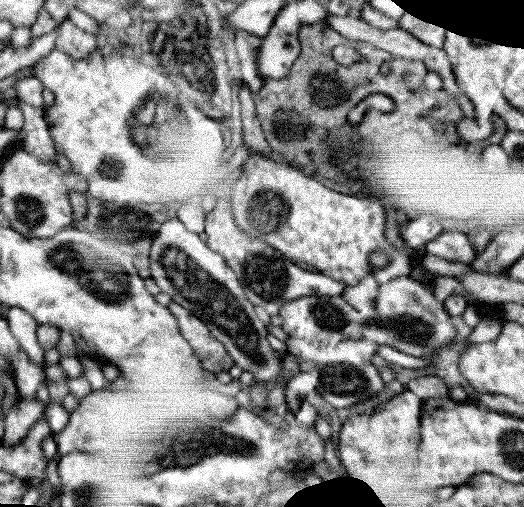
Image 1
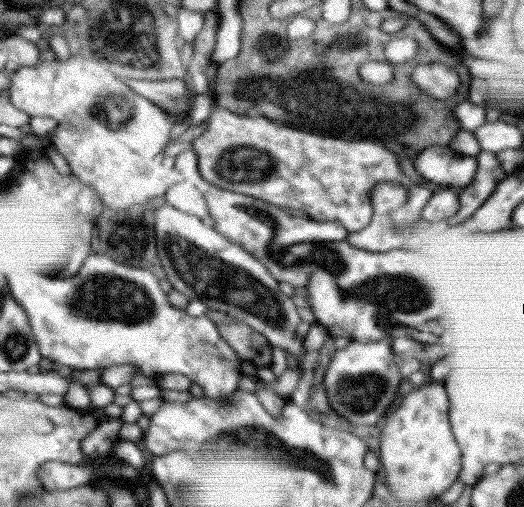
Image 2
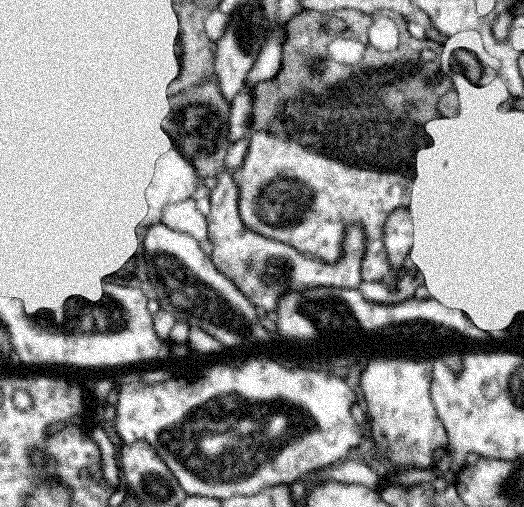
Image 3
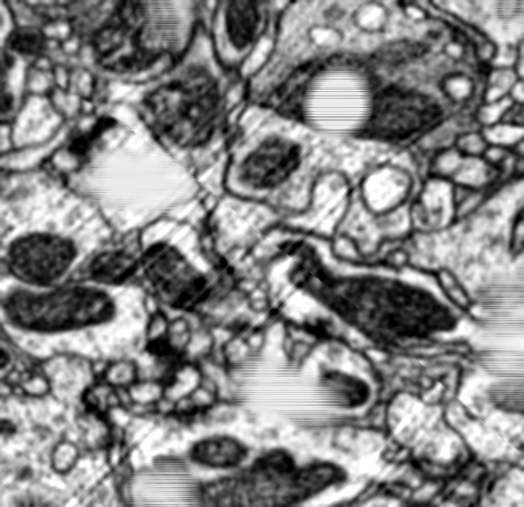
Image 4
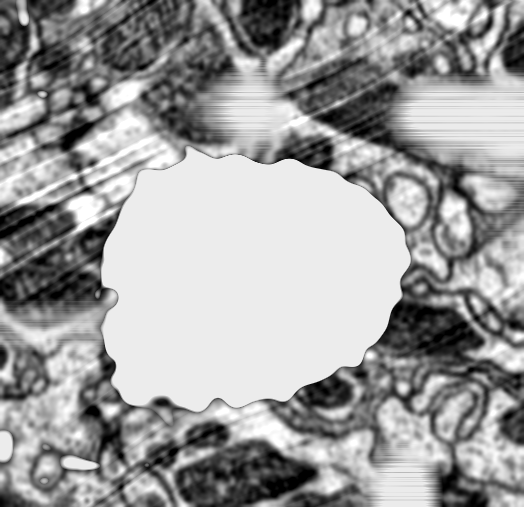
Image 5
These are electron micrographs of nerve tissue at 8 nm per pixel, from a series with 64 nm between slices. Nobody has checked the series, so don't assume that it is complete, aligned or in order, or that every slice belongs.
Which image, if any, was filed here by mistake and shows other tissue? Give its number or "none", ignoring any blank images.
none

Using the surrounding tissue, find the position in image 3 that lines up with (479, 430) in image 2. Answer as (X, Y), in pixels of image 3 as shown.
(465, 413)

